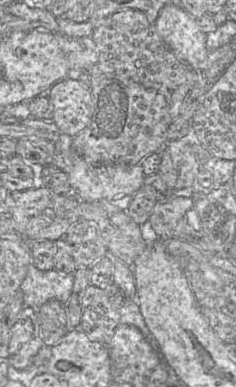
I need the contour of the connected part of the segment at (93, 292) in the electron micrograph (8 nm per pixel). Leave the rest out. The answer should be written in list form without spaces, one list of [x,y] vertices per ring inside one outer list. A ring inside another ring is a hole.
[[[114,283],[106,287],[90,284],[83,297],[80,328],[88,337],[107,345],[120,325],[121,310],[127,299]]]

